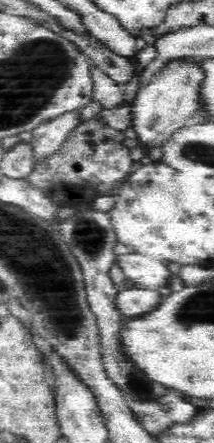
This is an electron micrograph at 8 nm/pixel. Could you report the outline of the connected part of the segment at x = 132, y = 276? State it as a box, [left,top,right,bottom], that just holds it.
[118,251,173,290]

